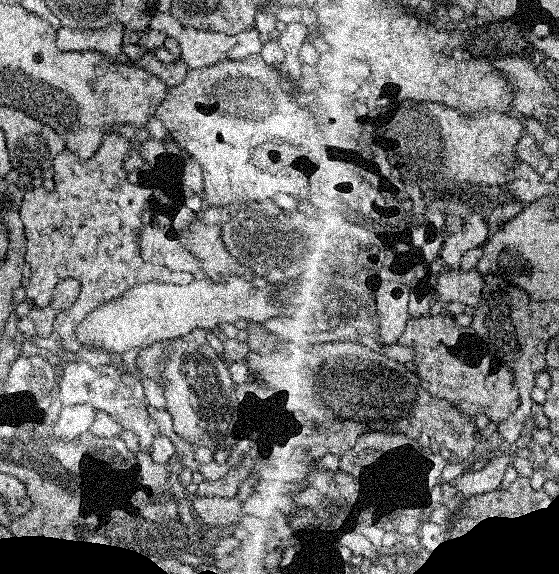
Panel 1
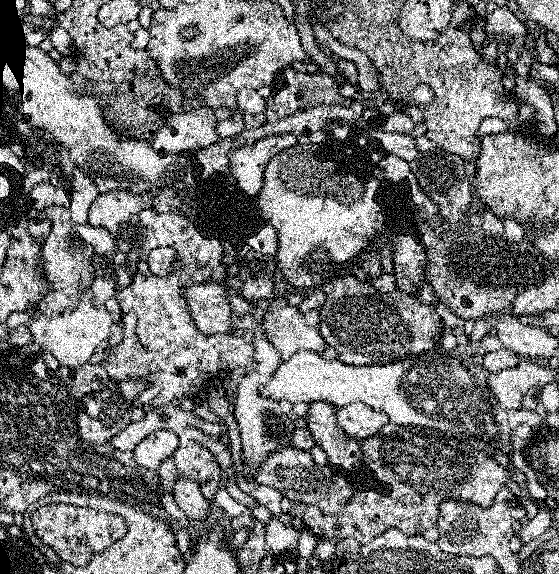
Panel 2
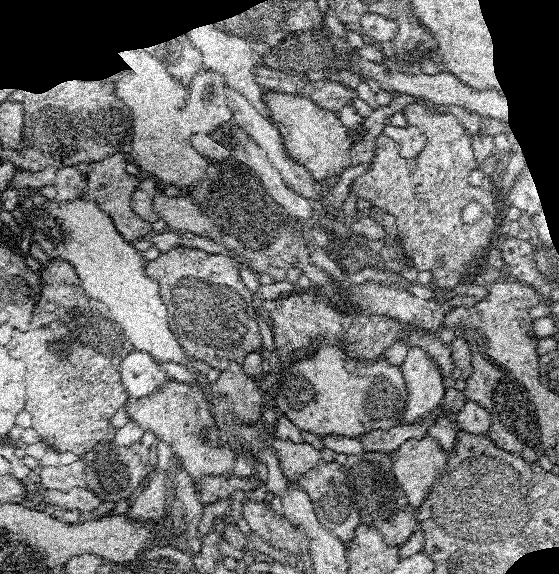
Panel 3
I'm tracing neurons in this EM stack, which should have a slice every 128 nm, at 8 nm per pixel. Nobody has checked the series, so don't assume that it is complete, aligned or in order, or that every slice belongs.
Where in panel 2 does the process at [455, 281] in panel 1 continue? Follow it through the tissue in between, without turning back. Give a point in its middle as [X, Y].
[531, 342]

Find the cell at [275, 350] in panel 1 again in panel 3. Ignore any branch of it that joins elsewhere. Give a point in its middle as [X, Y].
[182, 417]

